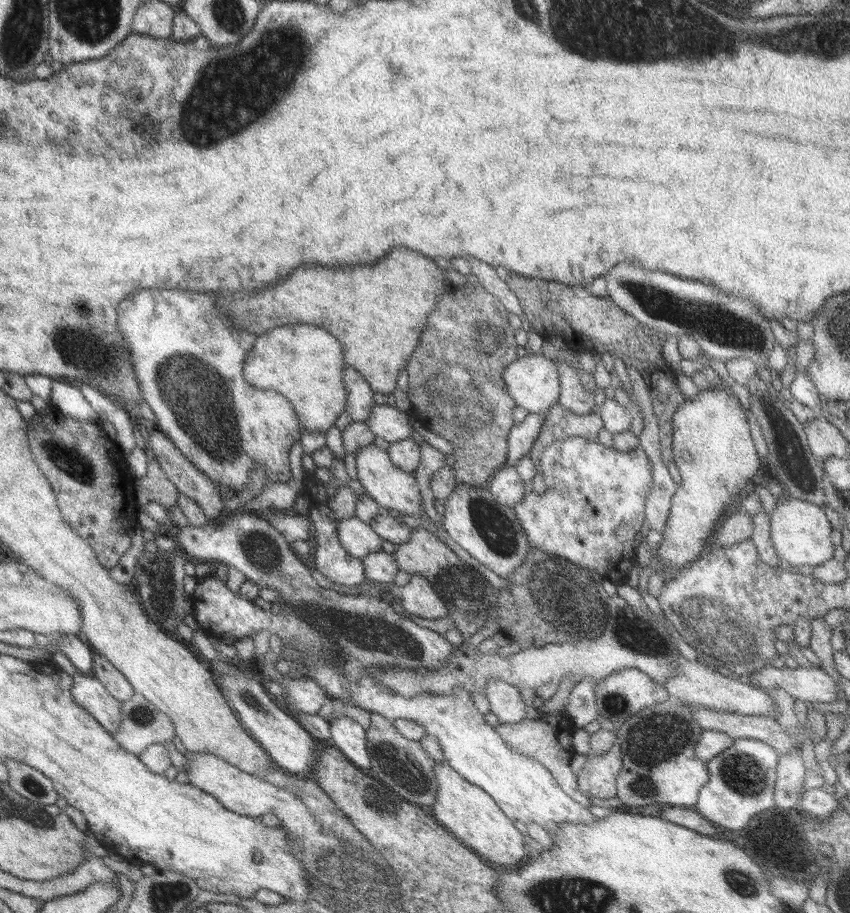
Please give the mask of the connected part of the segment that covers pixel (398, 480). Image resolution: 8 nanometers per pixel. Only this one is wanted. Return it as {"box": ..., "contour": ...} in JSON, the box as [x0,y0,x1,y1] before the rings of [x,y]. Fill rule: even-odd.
{"box":[355,444,423,516],"contour":[[[365,444],[355,451],[355,468],[359,484],[363,486],[365,494],[374,500],[381,508],[381,511],[395,510],[400,515],[415,516],[421,514],[421,498],[423,494],[419,492],[419,485],[415,481],[412,473],[395,468],[391,464],[386,450],[380,449],[370,444]]]}

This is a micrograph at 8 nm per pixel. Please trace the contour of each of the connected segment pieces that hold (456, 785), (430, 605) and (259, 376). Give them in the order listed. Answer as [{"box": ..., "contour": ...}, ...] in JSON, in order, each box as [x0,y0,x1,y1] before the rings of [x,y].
[{"box":[431,763,527,867],"contour":[[[435,763],[432,774],[436,781],[436,790],[431,810],[432,818],[447,833],[450,833],[465,848],[471,849],[490,866],[517,867],[527,861],[526,849],[520,833],[512,821],[495,805],[495,802],[483,790],[466,782],[447,764]]]},{"box":[394,574,446,620],"contour":[[[414,574],[409,581],[394,590],[403,614],[421,617],[425,620],[439,620],[446,616],[445,604],[425,578]]]},{"box":[243,324,343,433],"contour":[[[293,324],[271,328],[257,336],[243,360],[243,378],[253,388],[279,392],[291,406],[304,432],[325,433],[343,413],[343,355],[333,336],[314,325]]]}]

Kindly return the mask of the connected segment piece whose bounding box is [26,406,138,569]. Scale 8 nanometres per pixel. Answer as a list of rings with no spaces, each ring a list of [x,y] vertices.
[[[48,406],[39,410],[26,421],[26,435],[31,458],[54,492],[57,508],[65,523],[73,529],[93,550],[103,568],[113,568],[117,560],[128,551],[131,540],[128,532],[137,522],[136,500],[133,494],[134,478],[127,468],[124,454],[114,440],[102,432],[100,426],[90,422],[79,422],[64,418]]]

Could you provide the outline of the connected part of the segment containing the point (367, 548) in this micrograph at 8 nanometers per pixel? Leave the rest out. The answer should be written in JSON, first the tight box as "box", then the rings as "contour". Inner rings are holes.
{"box":[337,517,381,559],"contour":[[[343,517],[337,521],[337,540],[348,556],[363,559],[373,552],[381,551],[381,538],[368,524],[353,517]]]}

